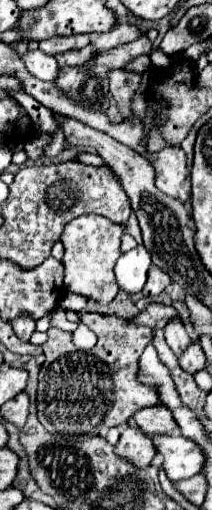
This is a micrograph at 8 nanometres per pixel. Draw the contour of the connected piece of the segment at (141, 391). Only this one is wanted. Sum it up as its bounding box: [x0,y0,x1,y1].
[37,313,159,437]

